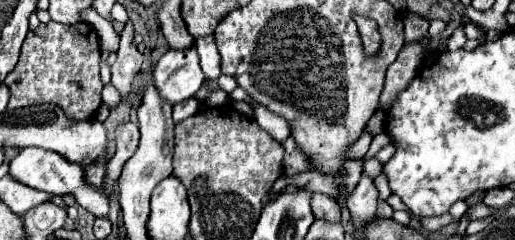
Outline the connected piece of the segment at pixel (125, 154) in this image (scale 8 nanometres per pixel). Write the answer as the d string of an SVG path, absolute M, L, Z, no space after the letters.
M127 122L127 124L117 126L117 152L115 152L115 156L109 160L109 168L107 168L109 174L107 174L107 182L105 182L107 188L101 190L105 196L111 194L113 186L115 186L119 174L121 174L123 164L135 154L137 144L139 144L139 128L137 128L137 124Z

